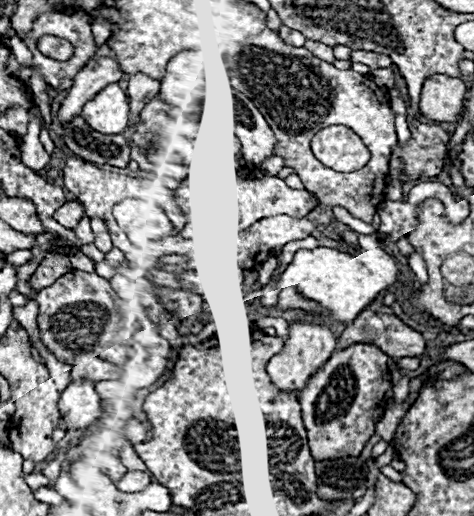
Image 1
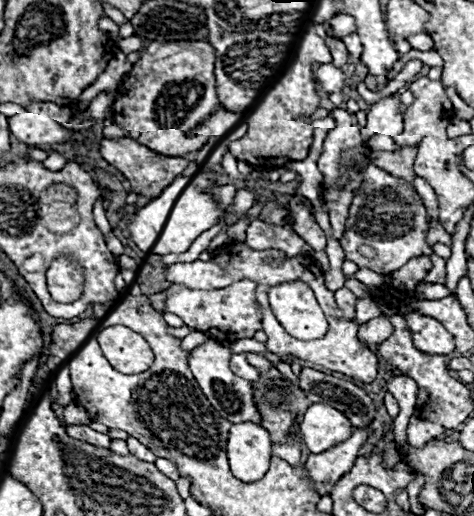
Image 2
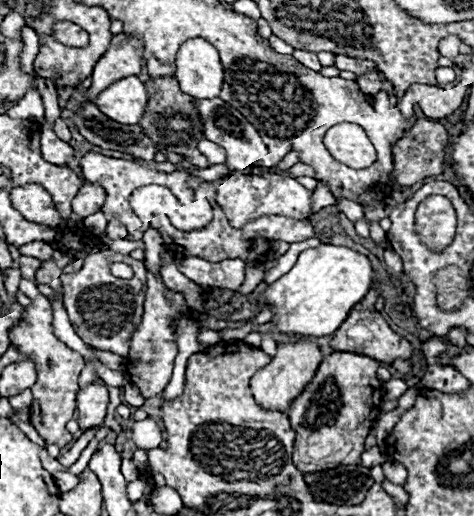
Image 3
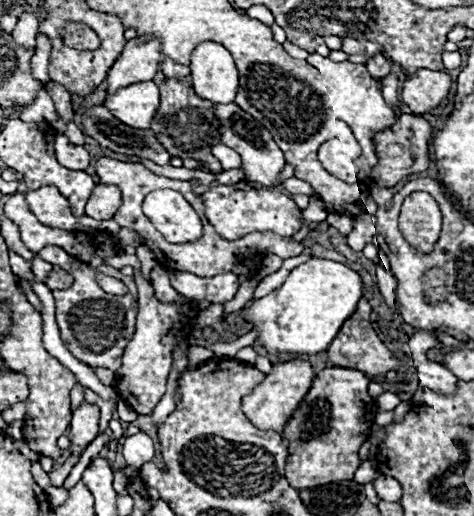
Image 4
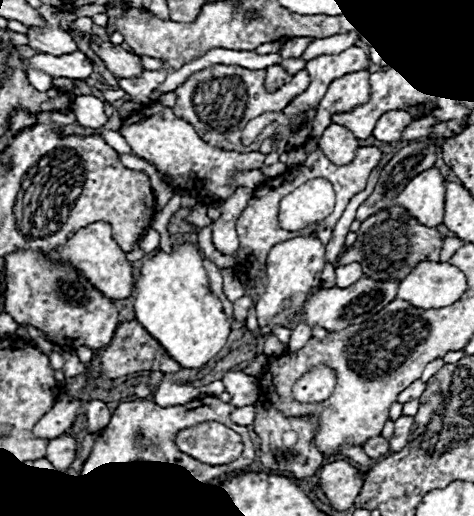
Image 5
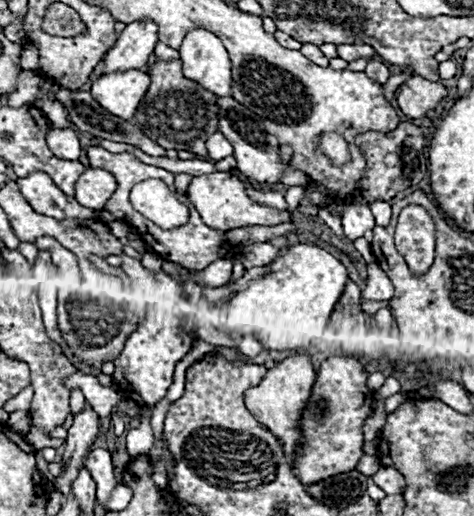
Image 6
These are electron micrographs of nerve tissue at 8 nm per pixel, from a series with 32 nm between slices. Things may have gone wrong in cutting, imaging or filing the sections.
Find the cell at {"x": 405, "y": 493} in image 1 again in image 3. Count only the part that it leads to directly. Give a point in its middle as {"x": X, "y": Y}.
{"x": 216, "y": 422}

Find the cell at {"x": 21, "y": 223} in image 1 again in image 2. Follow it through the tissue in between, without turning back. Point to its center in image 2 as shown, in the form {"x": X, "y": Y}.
{"x": 431, "y": 337}

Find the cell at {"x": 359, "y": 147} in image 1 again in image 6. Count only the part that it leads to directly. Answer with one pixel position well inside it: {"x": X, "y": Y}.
{"x": 334, "y": 145}

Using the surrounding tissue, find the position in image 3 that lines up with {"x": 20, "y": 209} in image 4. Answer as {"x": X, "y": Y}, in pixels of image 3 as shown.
{"x": 6, "y": 204}

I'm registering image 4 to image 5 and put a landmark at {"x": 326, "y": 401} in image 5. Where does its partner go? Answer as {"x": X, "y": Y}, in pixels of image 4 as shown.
{"x": 348, "y": 124}

